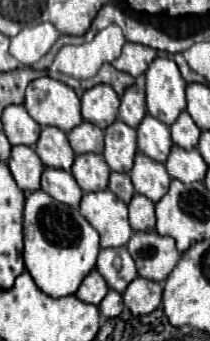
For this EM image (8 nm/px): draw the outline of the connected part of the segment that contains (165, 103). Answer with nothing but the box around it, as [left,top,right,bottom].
[146,58,186,124]

